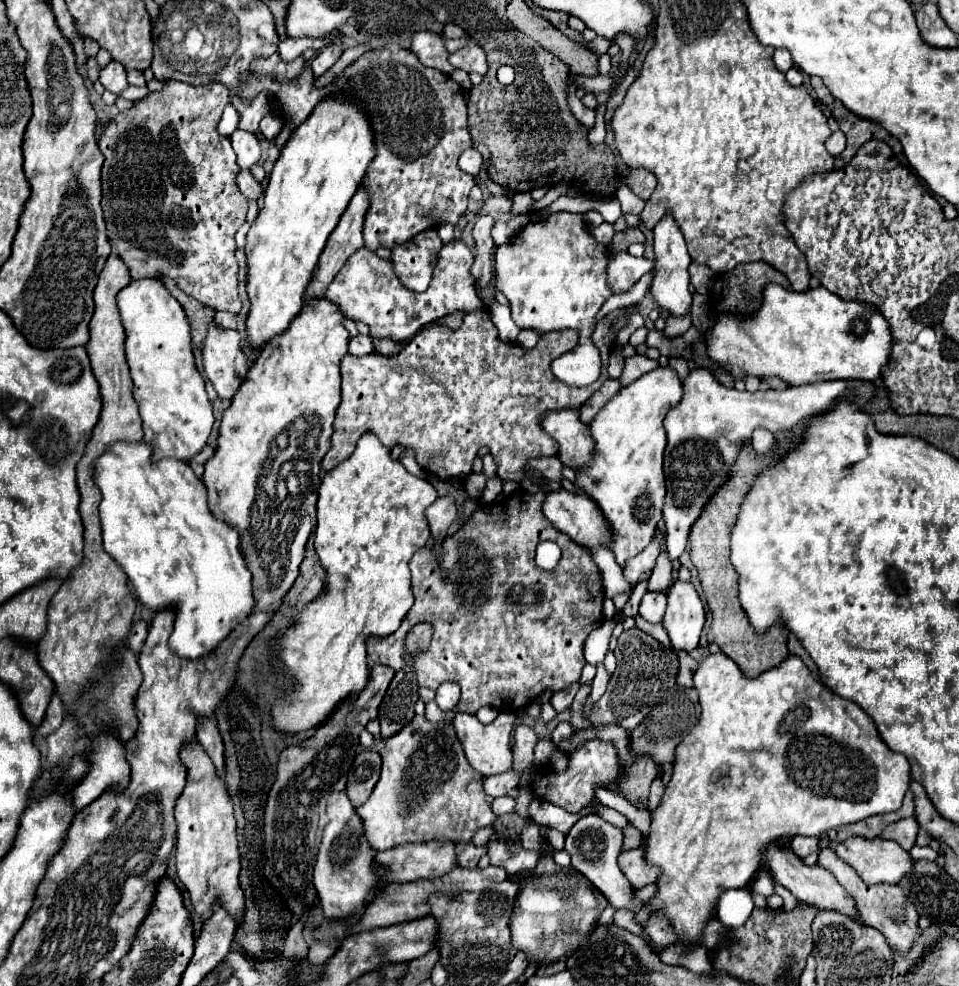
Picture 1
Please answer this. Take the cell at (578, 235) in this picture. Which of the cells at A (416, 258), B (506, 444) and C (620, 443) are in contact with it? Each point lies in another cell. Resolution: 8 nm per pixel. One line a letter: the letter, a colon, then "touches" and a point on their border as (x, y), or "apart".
A: apart
B: touches (573, 349)
C: apart

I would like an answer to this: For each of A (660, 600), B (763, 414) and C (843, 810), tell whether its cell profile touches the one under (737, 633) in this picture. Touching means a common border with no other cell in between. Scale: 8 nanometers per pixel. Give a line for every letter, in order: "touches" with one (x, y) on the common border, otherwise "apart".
A: apart
B: touches (716, 491)
C: touches (746, 673)

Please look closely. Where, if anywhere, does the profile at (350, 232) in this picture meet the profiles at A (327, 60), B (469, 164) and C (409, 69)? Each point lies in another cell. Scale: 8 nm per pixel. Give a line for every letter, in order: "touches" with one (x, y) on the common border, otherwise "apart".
A: apart
B: apart
C: touches (365, 213)

